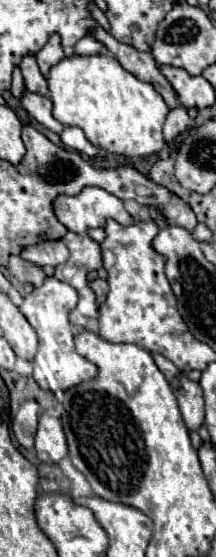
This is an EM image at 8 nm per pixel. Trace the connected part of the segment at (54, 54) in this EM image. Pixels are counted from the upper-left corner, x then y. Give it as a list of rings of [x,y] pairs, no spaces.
[[[53,34],[49,38],[49,42],[43,46],[43,50],[37,52],[37,64],[41,68],[41,74],[47,76],[51,66],[61,62],[63,58],[65,58],[65,54],[63,54],[63,46],[61,46],[61,38],[59,38],[59,34]]]

